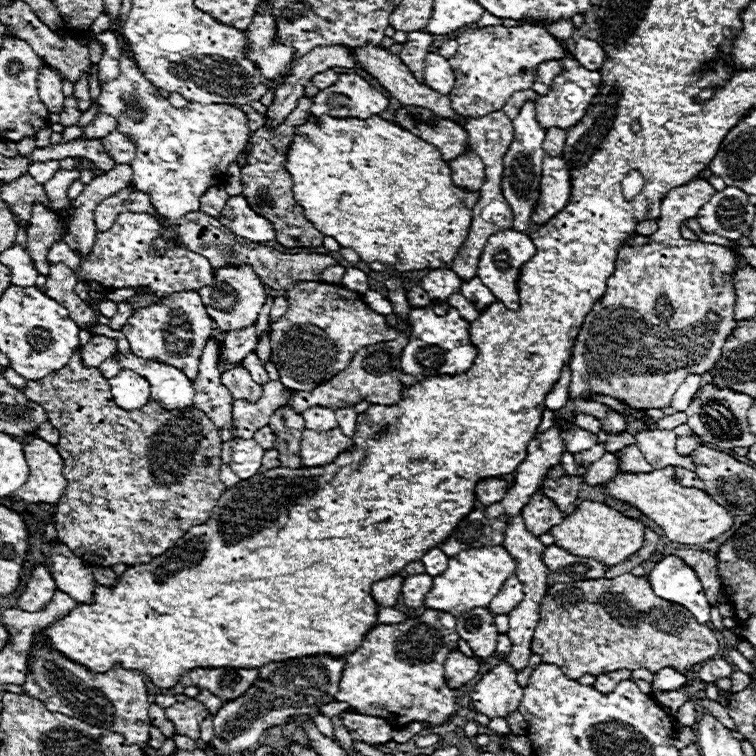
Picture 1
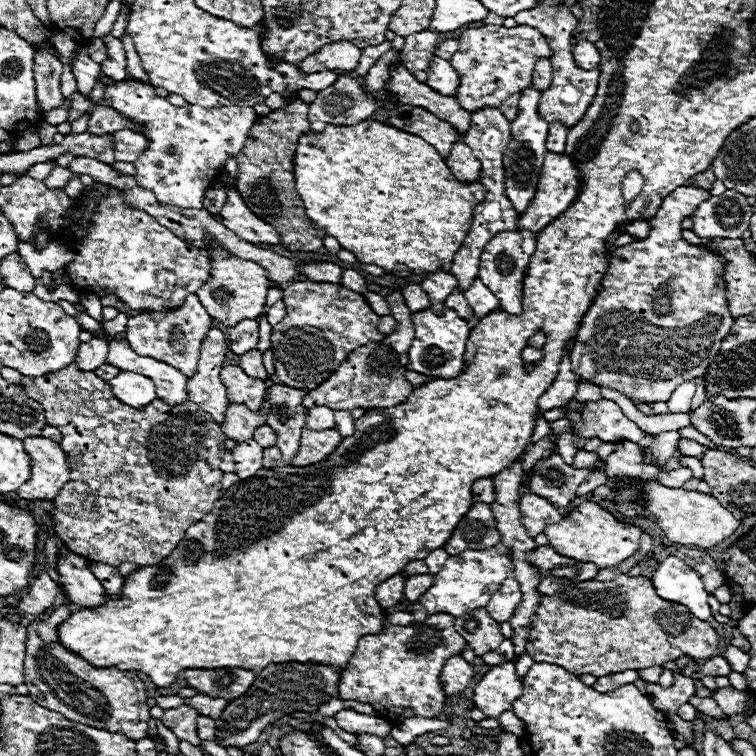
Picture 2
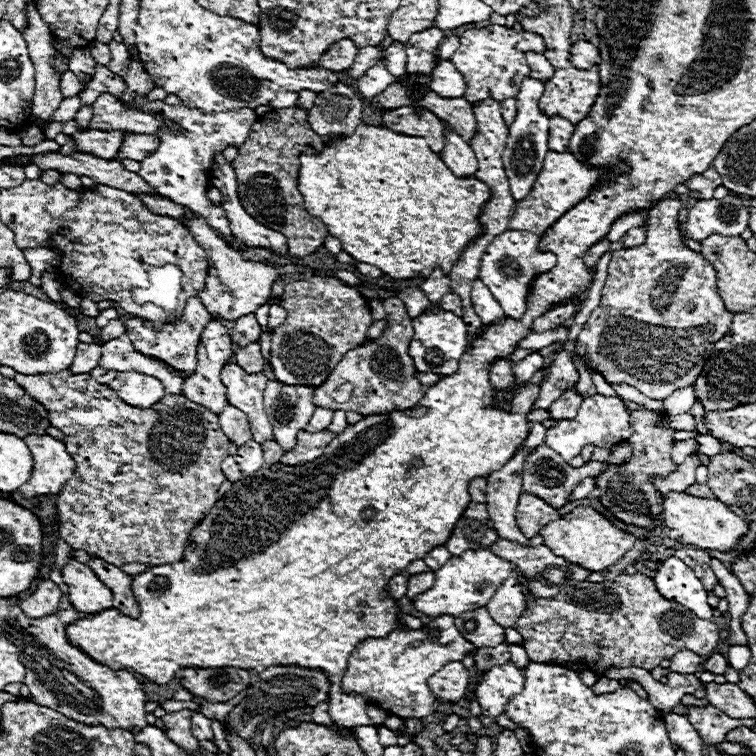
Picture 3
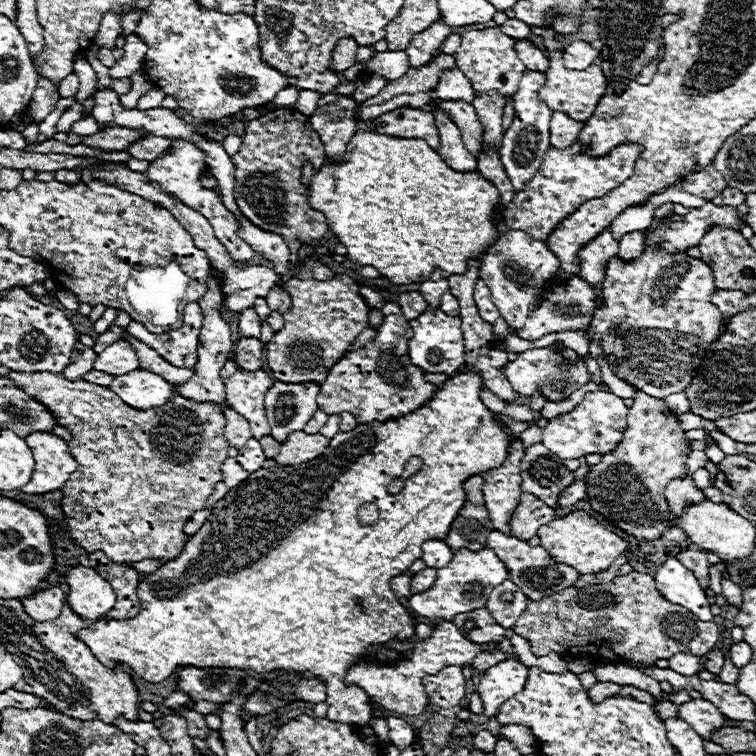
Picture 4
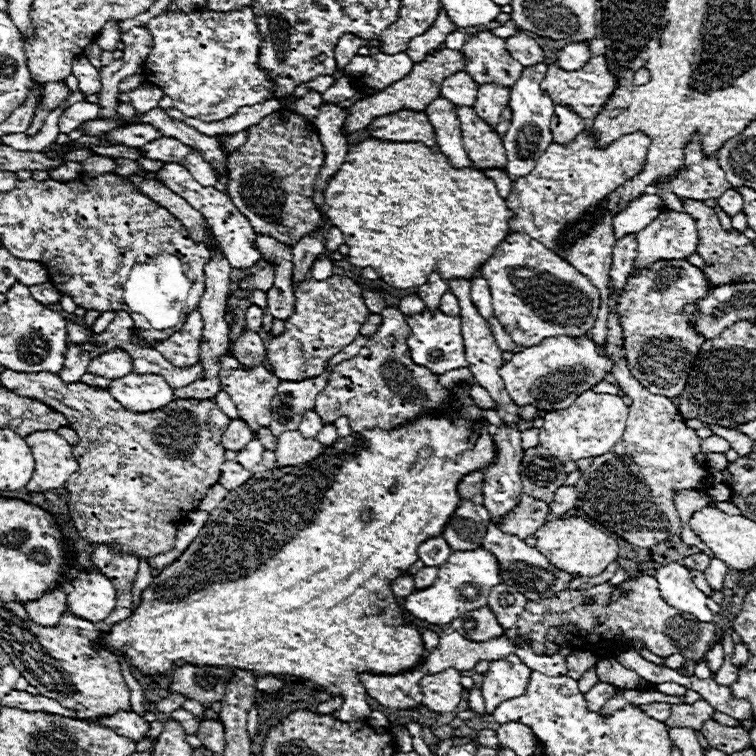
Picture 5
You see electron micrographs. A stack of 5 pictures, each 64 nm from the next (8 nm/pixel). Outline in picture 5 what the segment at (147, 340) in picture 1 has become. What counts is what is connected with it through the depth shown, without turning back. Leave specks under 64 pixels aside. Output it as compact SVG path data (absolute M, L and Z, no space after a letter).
M192 310L186 316L186 324L180 332L174 332L168 340L156 342L154 348L174 366L188 368L200 360L200 338L202 338L202 316Z

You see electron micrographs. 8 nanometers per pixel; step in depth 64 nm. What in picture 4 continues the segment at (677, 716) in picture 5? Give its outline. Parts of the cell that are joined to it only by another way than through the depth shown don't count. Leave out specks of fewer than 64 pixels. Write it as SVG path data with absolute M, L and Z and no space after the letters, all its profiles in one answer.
M692 700L686 704L680 704L678 718L686 720L700 736L702 740L712 740L712 732L720 730L728 724L728 718L724 718L710 702L706 700Z

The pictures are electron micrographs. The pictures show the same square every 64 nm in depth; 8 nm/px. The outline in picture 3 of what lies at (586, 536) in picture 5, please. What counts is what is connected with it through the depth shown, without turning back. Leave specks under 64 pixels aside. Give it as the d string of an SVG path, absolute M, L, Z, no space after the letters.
M578 506L572 512L568 512L566 516L562 516L562 520L558 520L558 524L546 524L546 528L542 528L540 536L544 538L544 544L556 556L562 556L584 568L590 568L592 572L606 570L608 566L616 564L636 542L634 534L616 528L606 516L596 512L592 506Z

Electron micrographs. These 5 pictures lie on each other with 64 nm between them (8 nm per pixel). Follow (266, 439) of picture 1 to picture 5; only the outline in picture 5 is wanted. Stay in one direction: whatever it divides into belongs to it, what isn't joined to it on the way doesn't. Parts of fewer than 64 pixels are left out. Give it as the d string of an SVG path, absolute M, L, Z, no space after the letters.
M222 356L220 364L222 364L222 370L220 370L222 390L232 398L232 402L238 410L238 416L250 424L252 432L258 432L260 428L268 428L268 424L270 424L270 398L276 394L280 380L264 366L258 366L258 368L242 366L234 356Z

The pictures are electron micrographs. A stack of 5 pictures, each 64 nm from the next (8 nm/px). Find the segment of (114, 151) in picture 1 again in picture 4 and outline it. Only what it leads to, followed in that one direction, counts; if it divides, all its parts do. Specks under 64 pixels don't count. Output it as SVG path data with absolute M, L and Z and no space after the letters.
M146 136L138 142L134 142L126 152L132 156L132 158L138 158L138 160L154 160L158 158L162 152L166 152L166 148L170 146L170 140L168 138L160 138L160 136Z

